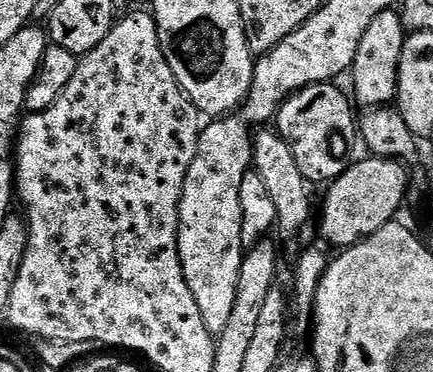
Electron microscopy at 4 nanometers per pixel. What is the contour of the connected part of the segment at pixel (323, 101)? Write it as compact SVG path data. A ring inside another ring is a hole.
M336 84L307 86L280 107L279 133L294 152L294 160L298 160L298 172L309 183L331 184L348 171L353 161L352 141L358 138L358 114L352 111L353 103L345 94Z

